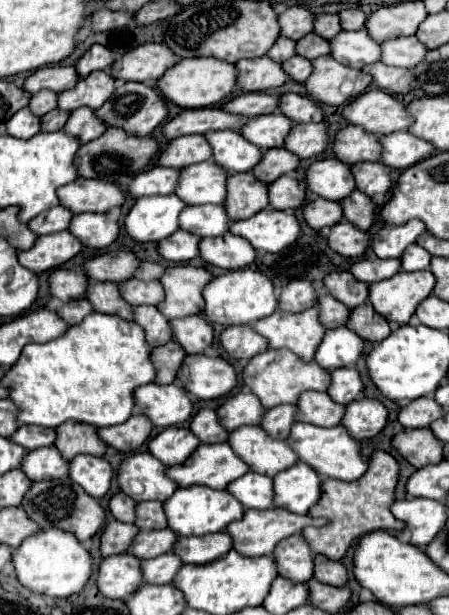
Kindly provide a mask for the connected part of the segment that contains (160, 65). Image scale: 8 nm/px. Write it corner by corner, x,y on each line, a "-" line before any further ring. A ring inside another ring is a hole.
144,43
130,49
108,69
108,73
122,81
156,83
162,73
174,67
174,63
178,63
178,57
174,57
174,51
170,51
164,43

